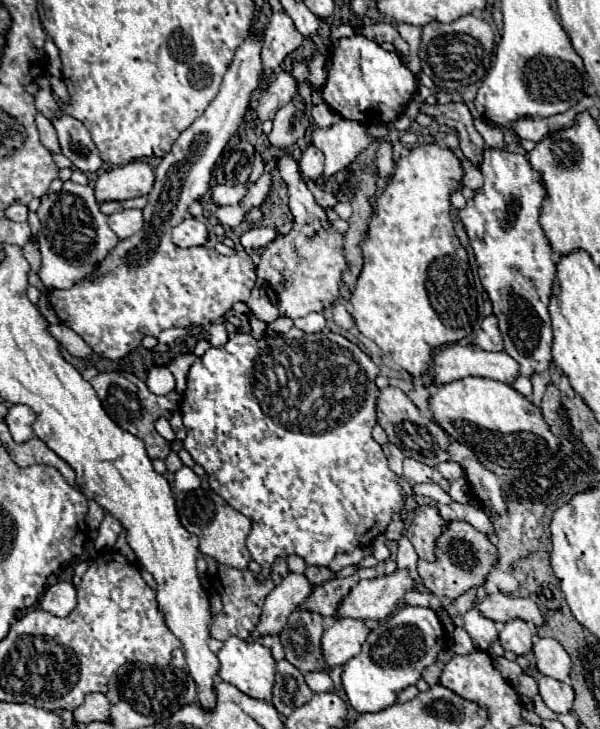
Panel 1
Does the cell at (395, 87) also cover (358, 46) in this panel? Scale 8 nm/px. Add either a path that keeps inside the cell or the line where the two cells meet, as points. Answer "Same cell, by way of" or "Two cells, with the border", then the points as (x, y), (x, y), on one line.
Same cell, by way of (394, 74), (364, 47)

